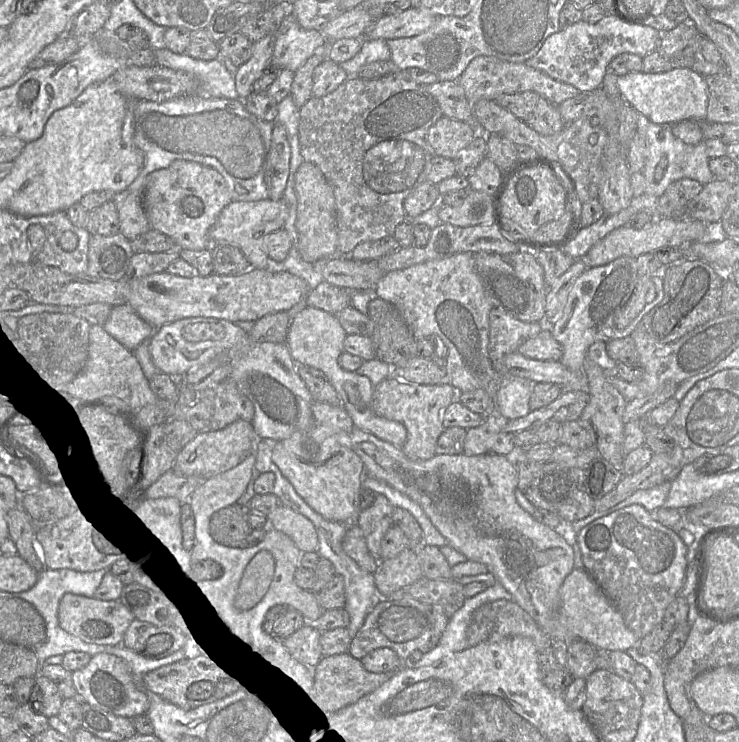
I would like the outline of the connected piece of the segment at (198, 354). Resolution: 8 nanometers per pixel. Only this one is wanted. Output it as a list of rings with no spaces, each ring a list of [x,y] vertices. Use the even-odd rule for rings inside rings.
[[[198,316],[198,317],[179,319],[171,323],[167,323],[162,327],[156,329],[150,338],[149,351],[152,361],[157,370],[159,372],[162,372],[170,376],[184,376],[191,369],[196,369],[205,364],[208,364],[218,356],[228,356],[231,364],[231,372],[228,378],[230,378],[235,382],[239,392],[243,394],[245,397],[247,397],[254,406],[254,416],[251,423],[254,432],[256,434],[256,437],[258,439],[281,441],[289,438],[296,431],[308,429],[312,424],[312,405],[314,403],[314,400],[312,398],[309,389],[307,388],[307,386],[302,381],[302,379],[300,378],[300,376],[296,371],[295,362],[290,356],[290,352],[286,343],[254,342],[253,340],[251,340],[248,333],[246,333],[244,330],[239,328],[235,323],[229,320]]]

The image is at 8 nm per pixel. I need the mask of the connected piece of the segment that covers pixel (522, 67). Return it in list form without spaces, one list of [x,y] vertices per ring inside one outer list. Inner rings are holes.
[[[494,56],[475,57],[458,78],[457,82],[464,89],[468,100],[473,104],[480,99],[495,100],[501,94],[532,91],[540,94],[551,103],[560,105],[565,100],[581,92],[575,86],[556,80],[525,62],[507,62]]]

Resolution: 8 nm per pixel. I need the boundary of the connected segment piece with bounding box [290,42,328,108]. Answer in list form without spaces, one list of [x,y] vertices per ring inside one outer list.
[[[328,42],[325,47],[318,47],[315,53],[294,72],[291,93],[295,105],[301,108],[312,97],[313,71],[326,59]]]

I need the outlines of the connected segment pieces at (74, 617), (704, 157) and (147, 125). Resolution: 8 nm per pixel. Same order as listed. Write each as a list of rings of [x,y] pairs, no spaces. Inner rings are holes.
[[[71,593],[65,594],[58,609],[59,626],[84,642],[98,645],[121,645],[132,621],[132,613],[119,601],[101,601]]]
[[[642,113],[638,114],[637,133],[645,137],[647,145],[647,158],[642,170],[646,182],[646,194],[660,197],[671,183],[682,178],[694,179],[703,186],[715,179],[709,169],[710,158],[706,153],[705,141],[697,145],[686,144],[673,134],[670,124],[656,124]],[[661,161],[664,161],[666,165],[665,172],[662,179],[656,182],[654,179],[655,169]]]
[[[190,95],[190,96],[176,97],[162,103],[146,100],[136,101],[134,108],[133,142],[135,147],[143,154],[144,163],[138,176],[135,178],[135,180],[130,184],[130,186],[127,189],[129,189],[133,193],[138,193],[140,196],[142,195],[142,202],[143,202],[143,190],[146,177],[156,170],[169,166],[174,160],[182,159],[198,162],[202,165],[214,168],[216,171],[218,171],[227,183],[232,201],[250,202],[250,201],[268,199],[269,193],[265,184],[264,173],[272,142],[273,125],[274,125],[273,122],[263,121],[254,116],[253,114],[251,114],[250,112],[248,112],[245,108],[244,101],[240,99],[232,100],[226,98],[203,98],[202,96]]]

